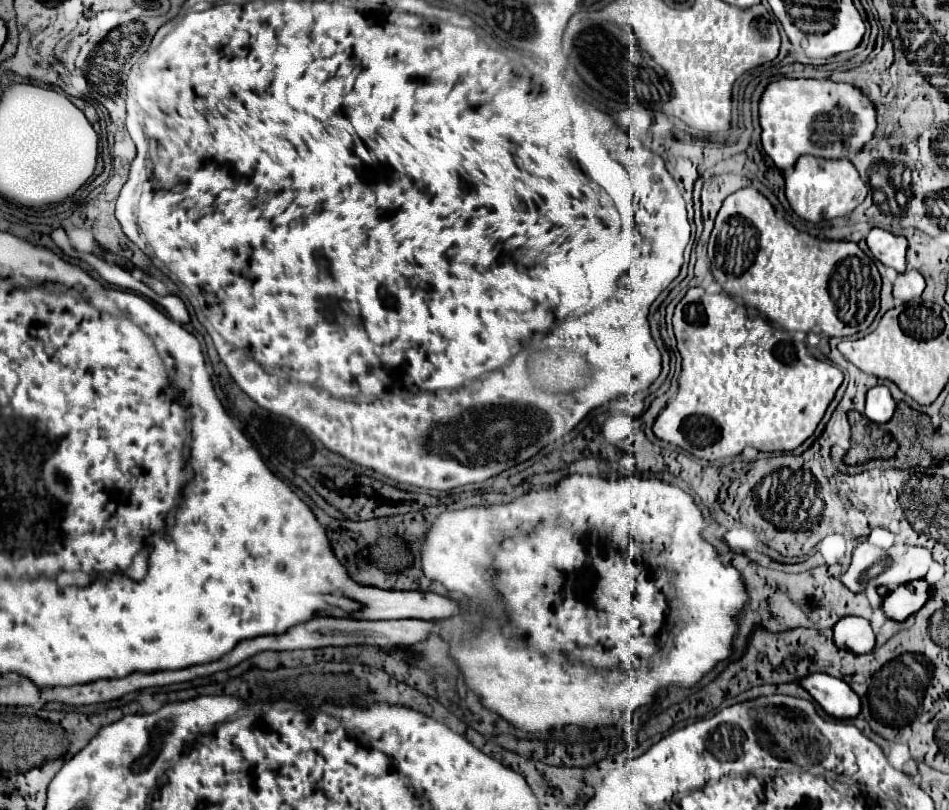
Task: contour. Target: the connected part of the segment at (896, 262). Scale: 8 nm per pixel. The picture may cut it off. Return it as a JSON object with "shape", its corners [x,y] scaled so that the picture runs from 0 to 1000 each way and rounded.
{"shape":[[[919,281],[915,294],[915,306],[917,311],[932,326],[938,328],[946,336],[955,333],[955,306],[957,306],[957,296],[953,291],[942,291],[936,284],[929,281]]]}

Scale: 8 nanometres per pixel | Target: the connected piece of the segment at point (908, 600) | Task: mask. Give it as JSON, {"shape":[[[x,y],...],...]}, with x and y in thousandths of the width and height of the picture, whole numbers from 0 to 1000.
{"shape":[[[969,714],[950,721],[942,731],[932,736],[929,751],[934,760],[940,765],[955,765],[959,758],[967,756],[980,738],[982,738],[982,726],[974,714]]]}

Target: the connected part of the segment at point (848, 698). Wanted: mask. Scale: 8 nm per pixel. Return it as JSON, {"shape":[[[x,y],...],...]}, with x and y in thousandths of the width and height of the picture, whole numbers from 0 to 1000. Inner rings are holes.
{"shape":[[[854,832],[843,844],[875,884],[891,889],[906,881],[906,859],[889,840],[875,832]]]}

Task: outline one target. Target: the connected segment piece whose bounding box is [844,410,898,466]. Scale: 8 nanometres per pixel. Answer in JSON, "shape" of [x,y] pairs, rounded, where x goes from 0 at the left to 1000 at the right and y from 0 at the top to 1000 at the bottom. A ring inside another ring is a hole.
{"shape":[[[898,506],[894,509],[898,523],[898,553],[889,563],[889,573],[910,573],[921,565],[940,565],[946,556],[944,543],[932,533],[927,526],[919,523],[910,511]],[[934,536],[934,551],[932,551]]]}

